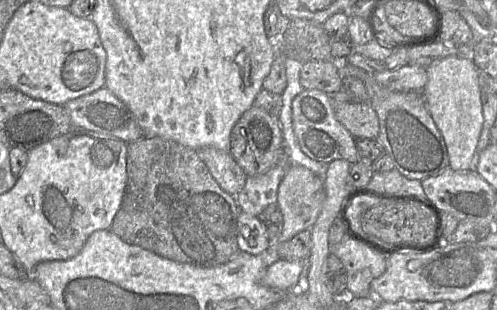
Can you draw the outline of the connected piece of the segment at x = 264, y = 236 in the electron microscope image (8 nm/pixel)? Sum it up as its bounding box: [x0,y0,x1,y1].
[237,211,269,255]

